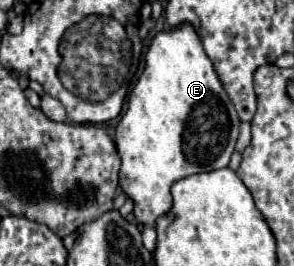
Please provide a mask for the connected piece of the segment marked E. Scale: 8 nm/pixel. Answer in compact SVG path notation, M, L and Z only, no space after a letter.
M183 22L181 26L157 32L145 54L145 68L129 94L127 112L123 114L115 132L115 146L121 158L119 184L135 202L133 212L137 222L153 226L157 216L169 212L173 204L169 188L173 182L203 170L225 168L235 150L237 136L239 116L213 68L211 58L203 50L195 28L189 22Z

